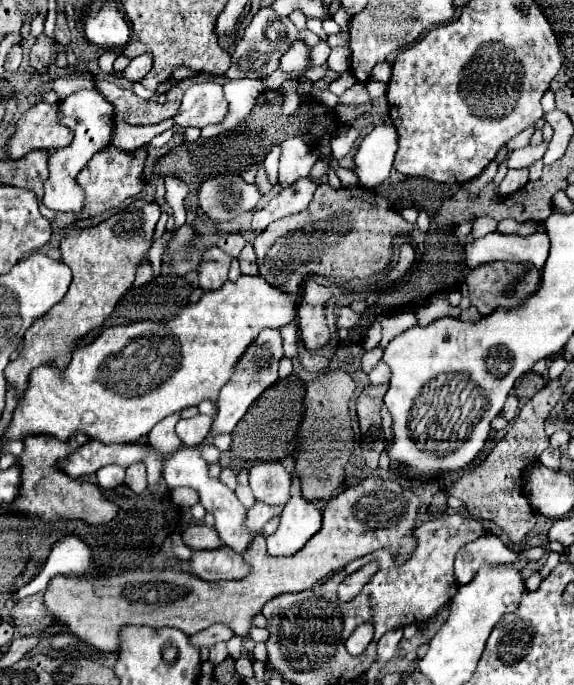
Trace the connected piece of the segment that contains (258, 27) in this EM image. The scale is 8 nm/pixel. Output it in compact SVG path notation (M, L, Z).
M272 7L260 9L252 17L248 27L244 29L242 39L236 43L226 77L228 79L236 79L236 77L260 77L262 79L262 77L270 75L272 71L276 71L276 57L280 57L280 53L284 53L284 45L288 45L288 41L292 41L292 37L304 37L304 41L308 41L308 45L312 45L312 47L320 43L320 37L316 33L312 33L309 29L298 31L288 17L276 15L276 11Z

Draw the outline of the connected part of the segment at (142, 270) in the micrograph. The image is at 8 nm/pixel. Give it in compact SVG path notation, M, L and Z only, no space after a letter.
M146 257L146 259L140 263L138 271L136 271L136 281L134 281L134 285L140 287L140 285L152 281L152 277L154 277L154 273L152 273L152 263L150 263L150 259Z

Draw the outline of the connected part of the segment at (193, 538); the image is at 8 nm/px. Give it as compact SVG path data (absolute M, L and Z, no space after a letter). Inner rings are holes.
M190 525L184 533L182 533L182 541L192 549L216 549L222 545L218 533L214 527L206 527L206 525Z

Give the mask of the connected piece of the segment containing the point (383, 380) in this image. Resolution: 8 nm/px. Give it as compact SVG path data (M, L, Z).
M382 361L372 369L369 373L369 377L372 380L371 384L379 385L379 384L387 384L388 377L390 377L390 373L388 373L388 365L384 365Z

